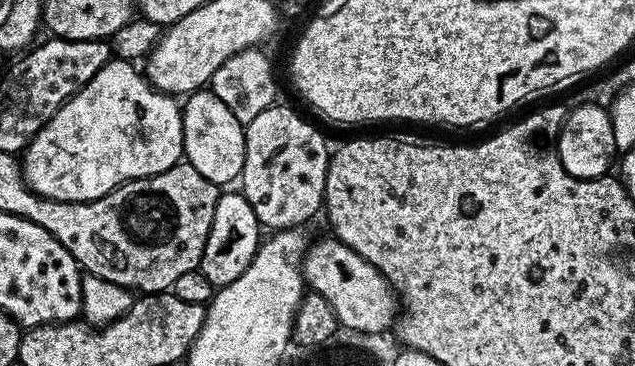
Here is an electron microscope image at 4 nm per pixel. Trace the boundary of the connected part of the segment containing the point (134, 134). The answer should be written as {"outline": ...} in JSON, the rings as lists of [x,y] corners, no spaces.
{"outline":[[[113,57],[105,66],[98,68],[98,72],[94,72],[92,79],[73,98],[66,100],[66,104],[62,104],[62,108],[58,108],[58,112],[54,112],[52,119],[32,137],[28,147],[22,151],[22,169],[26,184],[34,193],[59,202],[93,202],[119,188],[123,182],[133,182],[135,178],[149,178],[158,172],[166,172],[184,158],[184,137],[182,136],[184,111],[181,103],[173,95],[163,94],[156,89],[141,71],[139,74],[132,66],[135,65],[131,61]]]}

